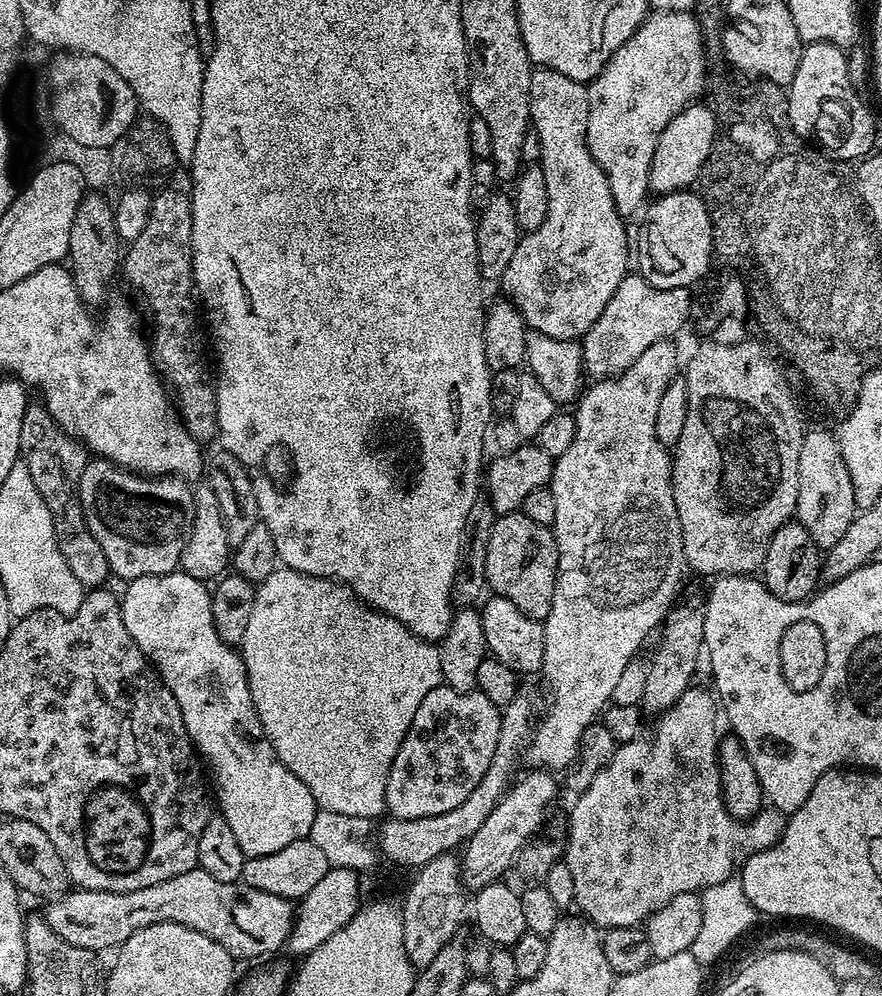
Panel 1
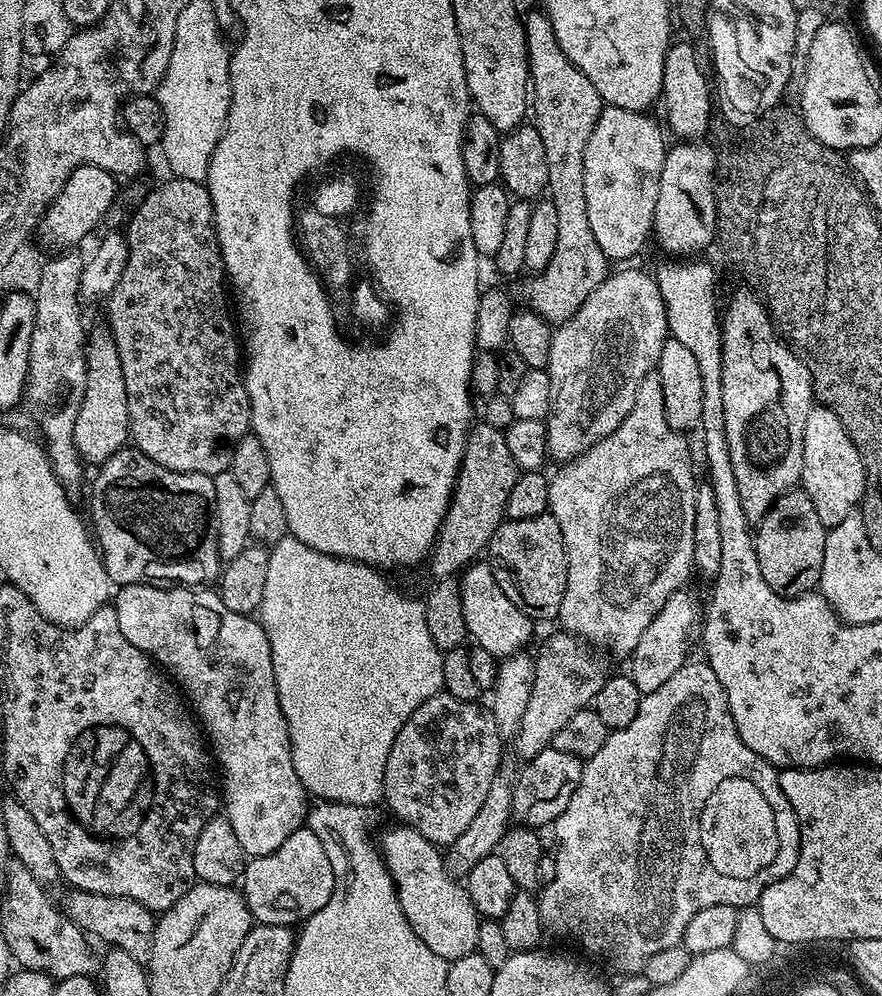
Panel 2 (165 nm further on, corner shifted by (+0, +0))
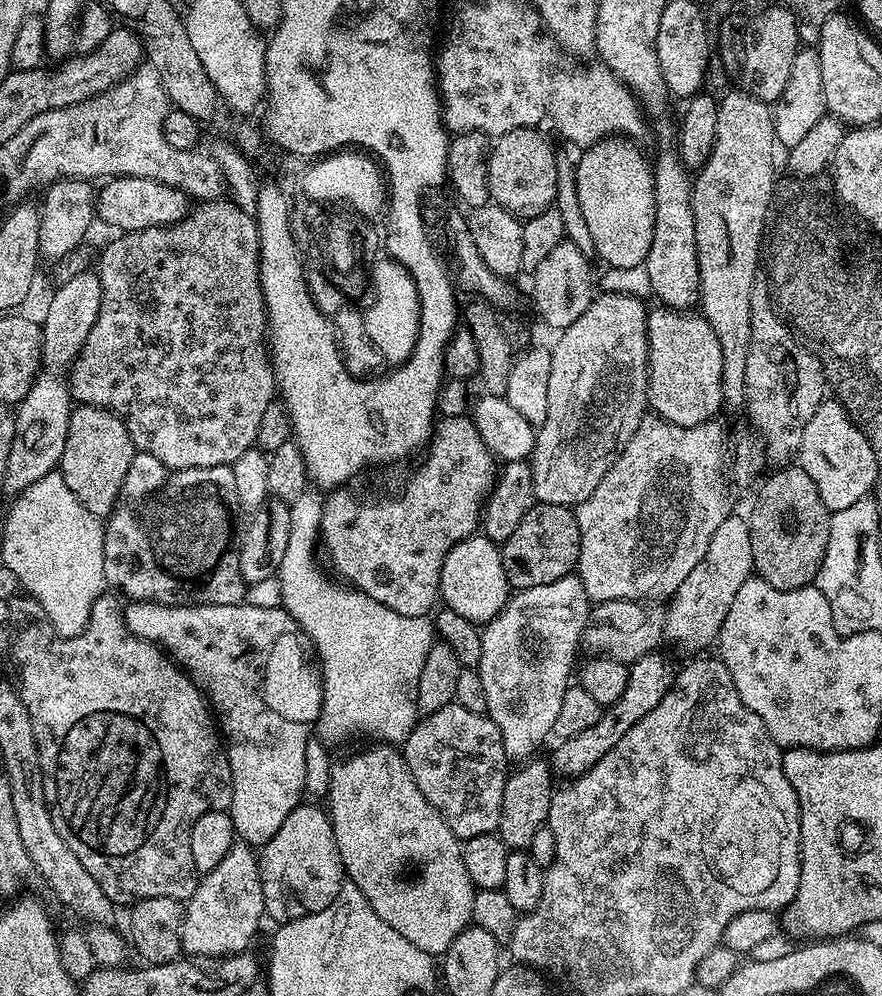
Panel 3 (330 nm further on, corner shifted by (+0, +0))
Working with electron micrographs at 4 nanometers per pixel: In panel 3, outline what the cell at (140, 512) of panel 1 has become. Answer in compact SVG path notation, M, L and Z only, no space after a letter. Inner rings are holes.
M137 451L130 462L130 470L126 470L126 478L122 482L122 490L118 494L116 504L104 524L104 579L109 585L121 588L128 595L129 601L152 600L156 604L239 604L245 599L246 585L242 578L242 570L238 566L238 555L234 552L234 536L232 540L232 508L240 508L238 494L234 490L234 474L227 464L222 466L206 466L205 468L167 468L154 454Z

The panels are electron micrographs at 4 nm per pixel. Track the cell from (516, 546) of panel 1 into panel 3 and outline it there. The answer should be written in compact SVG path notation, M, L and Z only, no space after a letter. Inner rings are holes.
M535 503L518 522L518 530L506 538L500 549L500 557L508 575L508 583L519 590L530 586L546 586L546 582L558 582L569 575L580 557L580 531L576 513L569 506Z

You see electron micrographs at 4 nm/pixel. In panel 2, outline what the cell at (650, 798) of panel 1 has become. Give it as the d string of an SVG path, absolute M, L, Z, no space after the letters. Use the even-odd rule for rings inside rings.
M706 662L684 663L676 674L658 690L640 697L638 714L634 714L634 722L625 728L609 731L606 742L602 742L602 750L583 761L582 778L578 782L578 790L566 802L566 810L554 822L556 828L556 873L554 882L543 885L539 889L540 921L545 933L560 940L573 940L580 948L585 948L589 957L595 958L605 965L614 967L620 974L636 974L652 955L659 951L669 950L679 945L684 939L686 926L690 926L690 918L698 914L698 910L706 910L706 906L719 904L735 904L752 906L757 903L766 886L775 880L781 880L798 862L800 853L800 824L796 821L794 810L786 798L780 785L777 769L773 768L766 758L754 754L746 742L738 734L734 726L734 718L730 714L730 706L726 702L726 694L722 690L722 682L718 682L718 674Z

